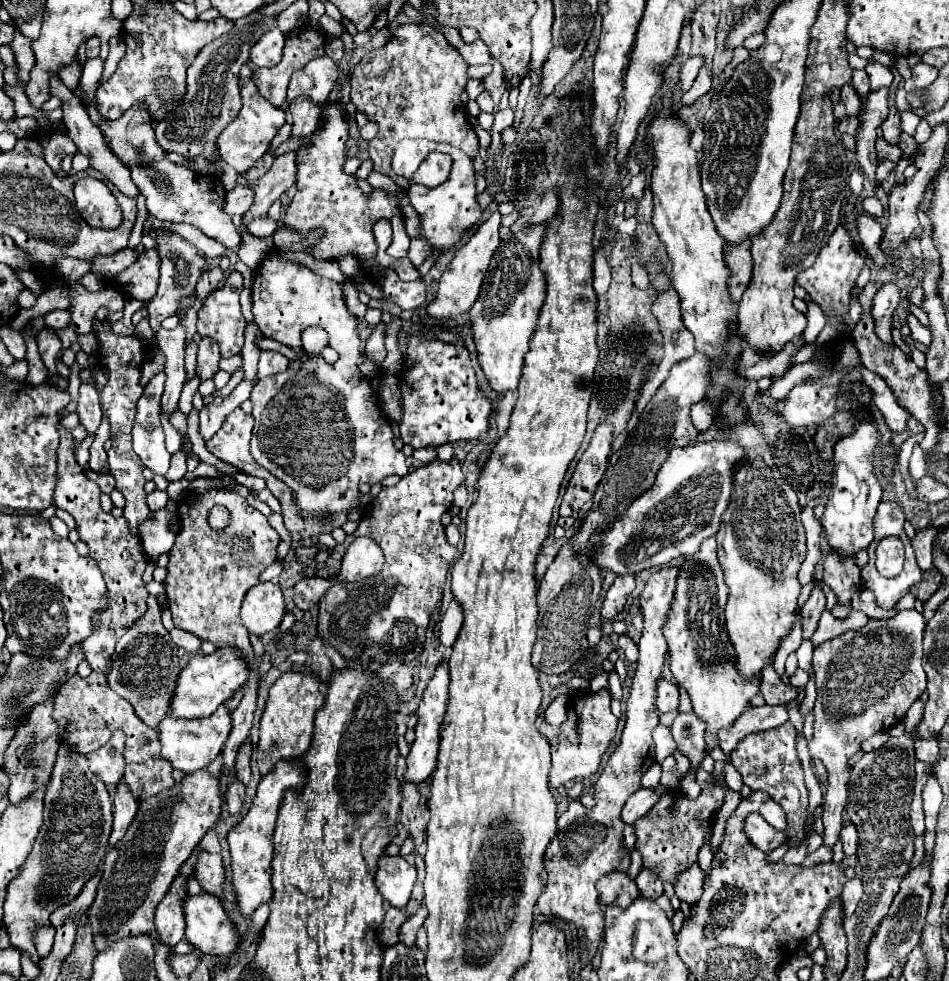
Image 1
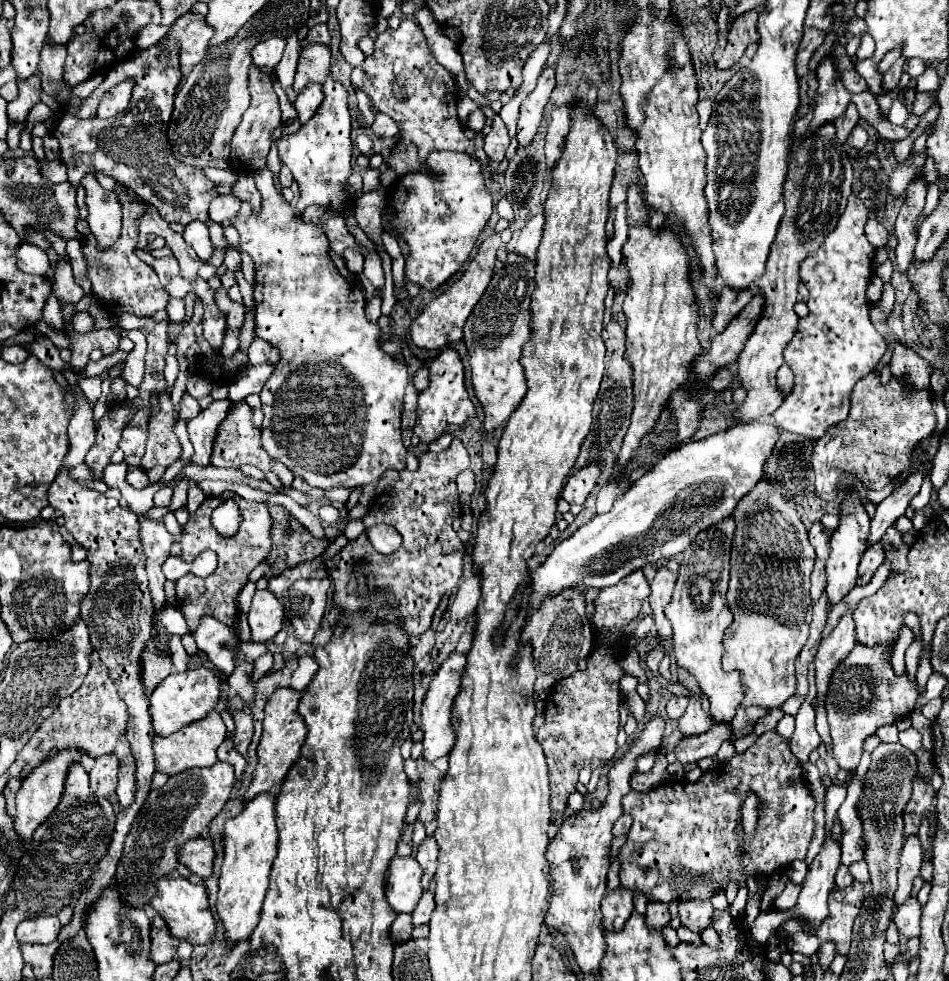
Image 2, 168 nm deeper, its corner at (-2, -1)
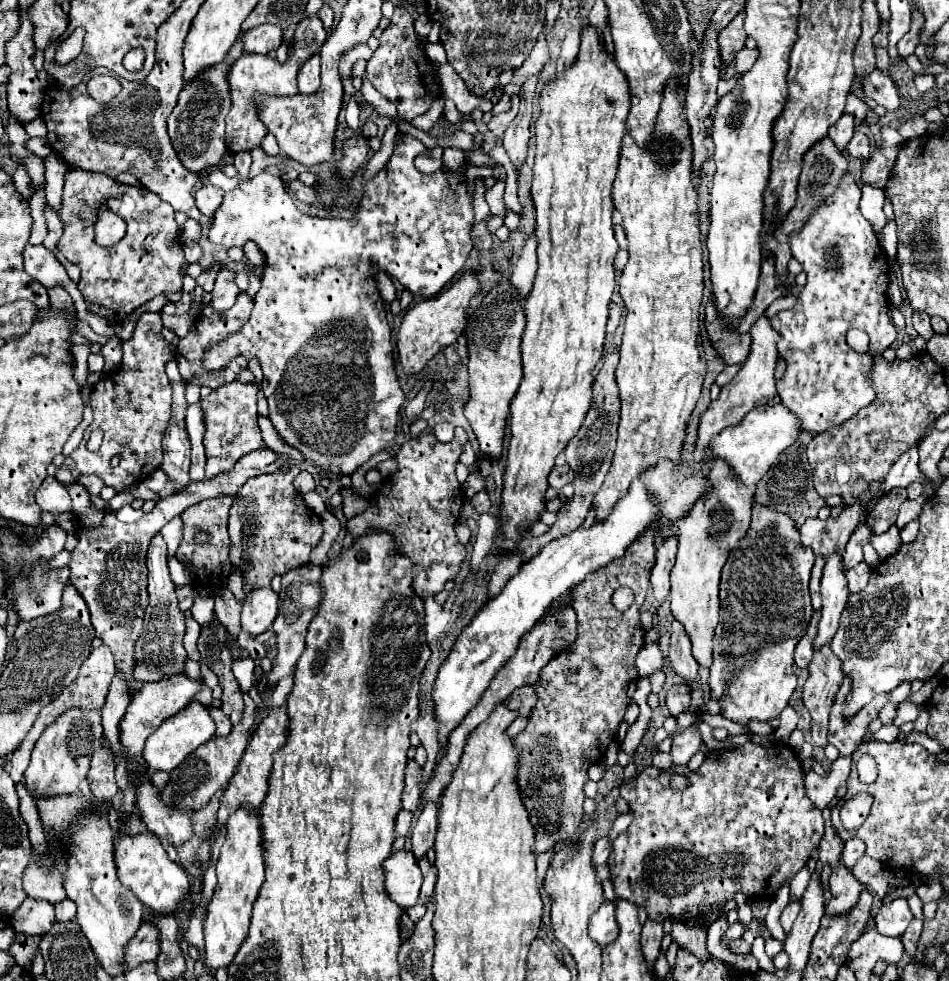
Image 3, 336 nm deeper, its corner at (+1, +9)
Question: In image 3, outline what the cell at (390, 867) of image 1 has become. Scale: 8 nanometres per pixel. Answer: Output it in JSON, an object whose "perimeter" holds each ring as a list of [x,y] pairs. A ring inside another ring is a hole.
{"perimeter":[[[396,851],[384,861],[386,893],[402,909],[418,903],[418,893],[422,885],[422,873],[412,851]]]}

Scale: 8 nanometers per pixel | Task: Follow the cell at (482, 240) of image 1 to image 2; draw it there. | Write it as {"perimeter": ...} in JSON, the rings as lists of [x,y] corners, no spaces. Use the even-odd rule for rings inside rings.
{"perimeter":[[[491,235],[487,237],[477,255],[473,257],[473,261],[467,265],[463,277],[459,277],[459,281],[455,281],[449,291],[445,291],[443,295],[439,295],[437,299],[433,299],[431,303],[425,305],[425,309],[421,311],[421,315],[413,321],[411,325],[411,341],[419,347],[419,349],[441,349],[447,343],[457,343],[463,335],[463,325],[467,321],[467,317],[471,315],[473,307],[477,305],[477,301],[481,299],[483,291],[487,289],[491,277],[493,277],[493,265],[497,261],[497,249],[501,245],[499,235]]]}

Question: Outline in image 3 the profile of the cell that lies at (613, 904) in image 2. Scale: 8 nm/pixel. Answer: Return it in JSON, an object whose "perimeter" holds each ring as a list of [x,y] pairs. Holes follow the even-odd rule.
{"perimeter":[[[604,901],[596,913],[590,917],[588,923],[590,937],[598,945],[608,945],[618,937],[618,923],[616,923],[616,903],[614,901]]]}

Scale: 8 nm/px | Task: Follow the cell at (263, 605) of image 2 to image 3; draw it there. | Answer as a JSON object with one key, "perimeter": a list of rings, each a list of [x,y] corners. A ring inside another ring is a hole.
{"perimeter":[[[272,587],[252,589],[242,607],[242,629],[260,635],[268,631],[278,615],[278,593]]]}

